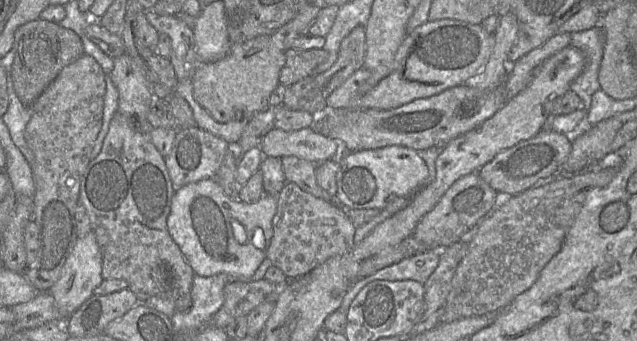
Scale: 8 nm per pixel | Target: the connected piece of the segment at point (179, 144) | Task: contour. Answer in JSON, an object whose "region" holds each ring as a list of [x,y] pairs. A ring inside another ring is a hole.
{"region":[[[198,126],[178,128],[172,150],[164,157],[174,190],[180,189],[189,183],[214,178],[228,148],[229,143],[224,139],[215,136]]]}

